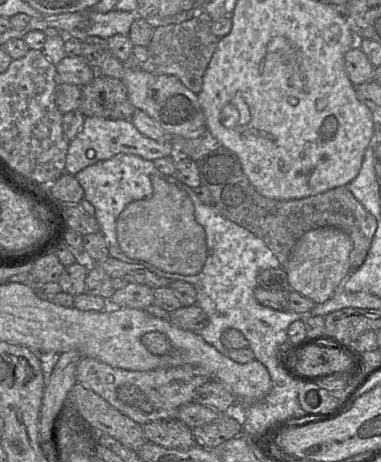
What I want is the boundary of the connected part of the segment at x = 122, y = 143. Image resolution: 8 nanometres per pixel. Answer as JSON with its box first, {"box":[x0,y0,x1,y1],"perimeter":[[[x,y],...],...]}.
{"box":[65,117,176,176],"perimeter":[[[86,117],[82,129],[69,142],[65,172],[75,176],[86,167],[99,161],[108,160],[119,153],[133,154],[150,161],[176,154],[172,137],[170,141],[158,142],[140,133],[131,121]]]}

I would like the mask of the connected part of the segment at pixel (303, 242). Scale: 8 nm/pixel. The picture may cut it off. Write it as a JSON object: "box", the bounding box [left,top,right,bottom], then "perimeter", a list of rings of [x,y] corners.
{"box":[282,227,353,304],"perimeter":[[[323,227],[306,232],[292,249],[288,262],[282,266],[287,274],[289,289],[315,304],[321,304],[340,290],[350,274],[350,253],[353,244],[350,237],[335,227]]]}

